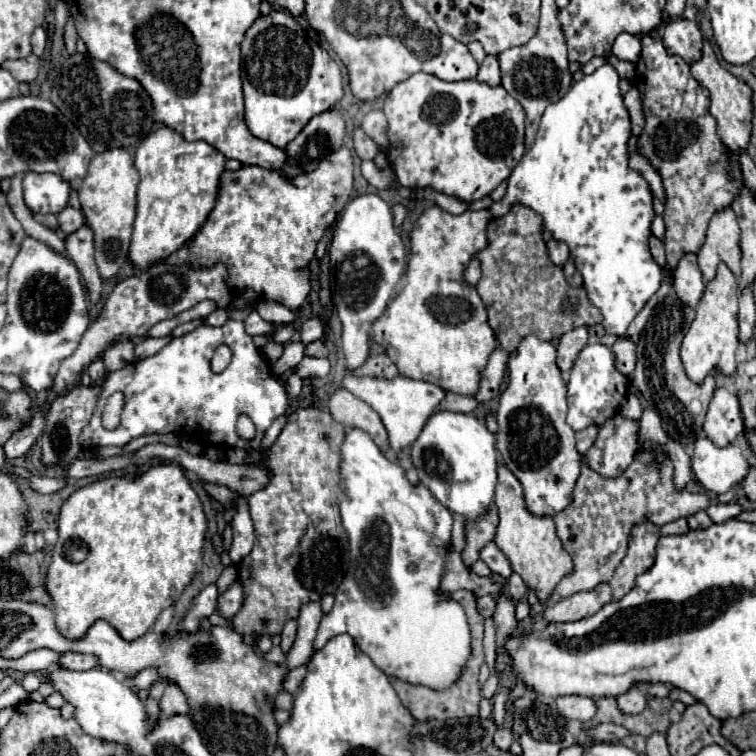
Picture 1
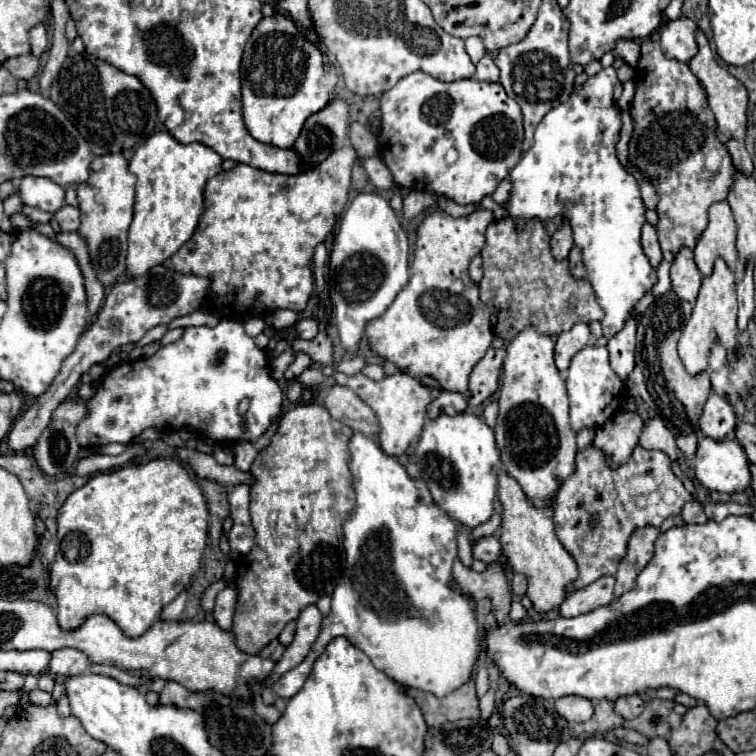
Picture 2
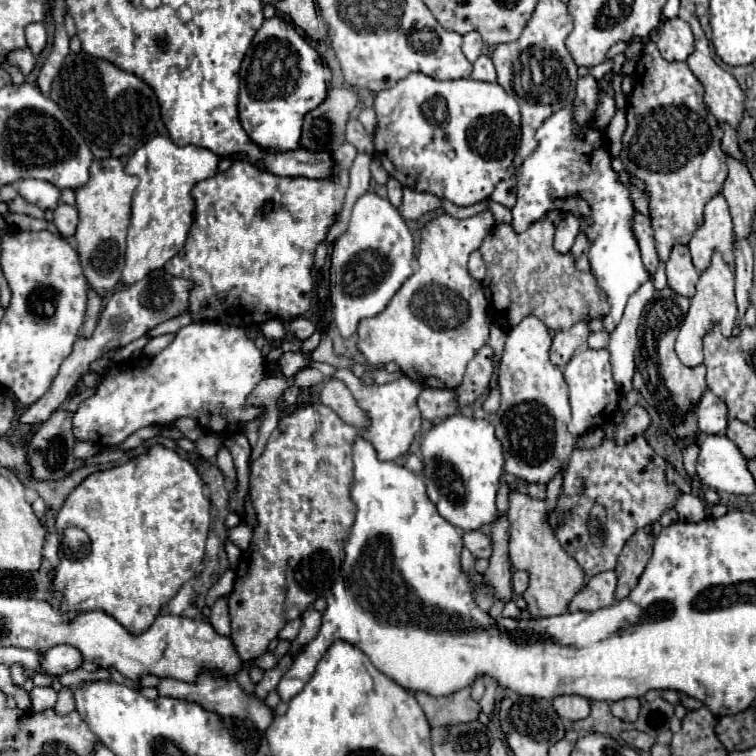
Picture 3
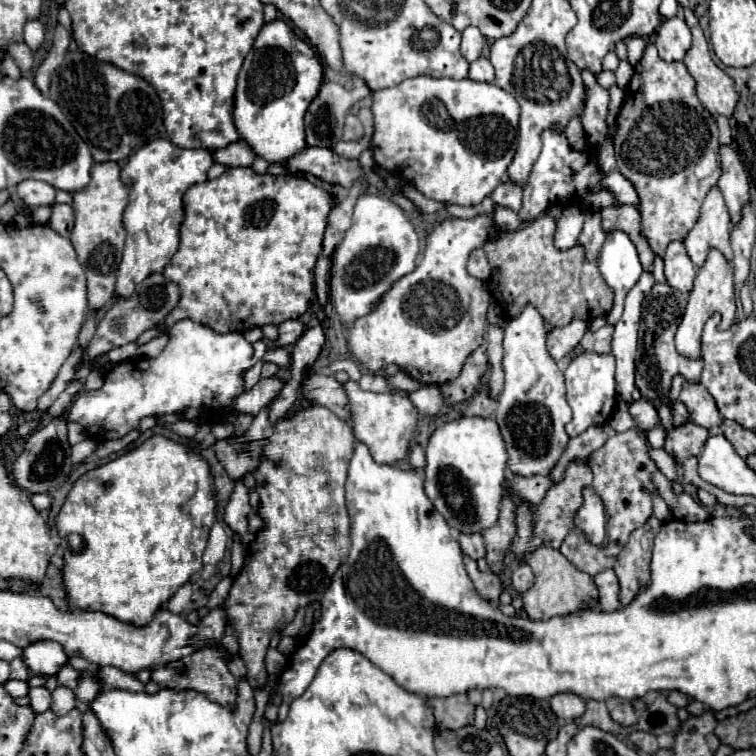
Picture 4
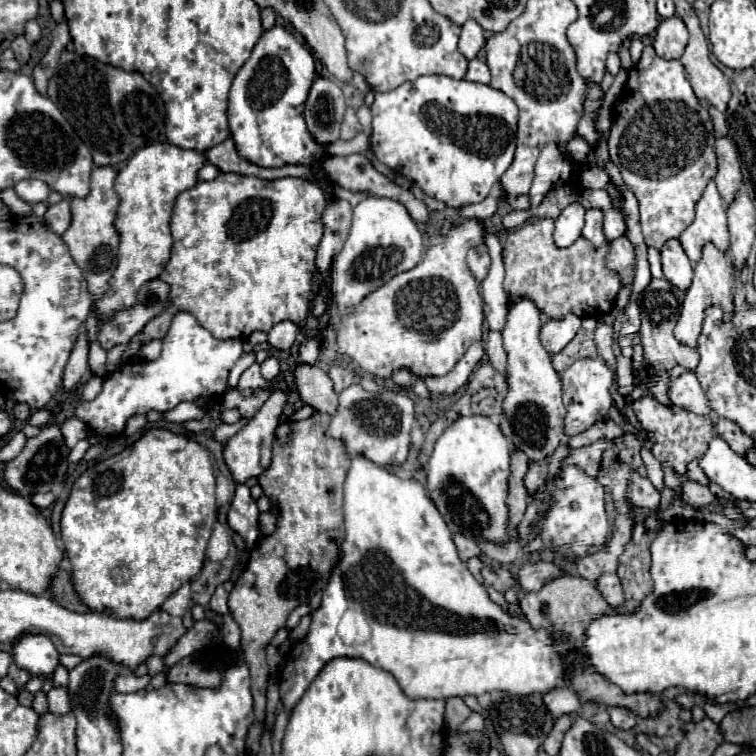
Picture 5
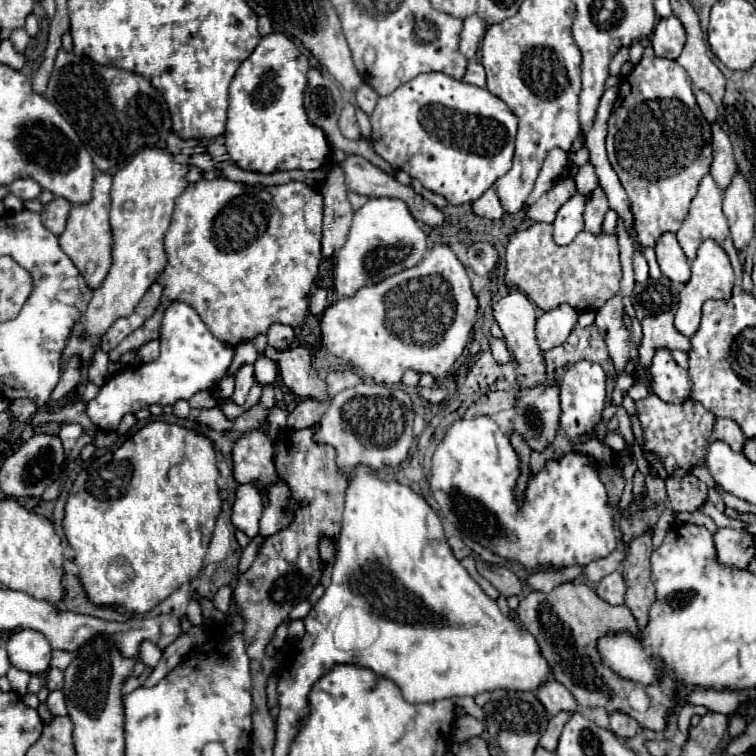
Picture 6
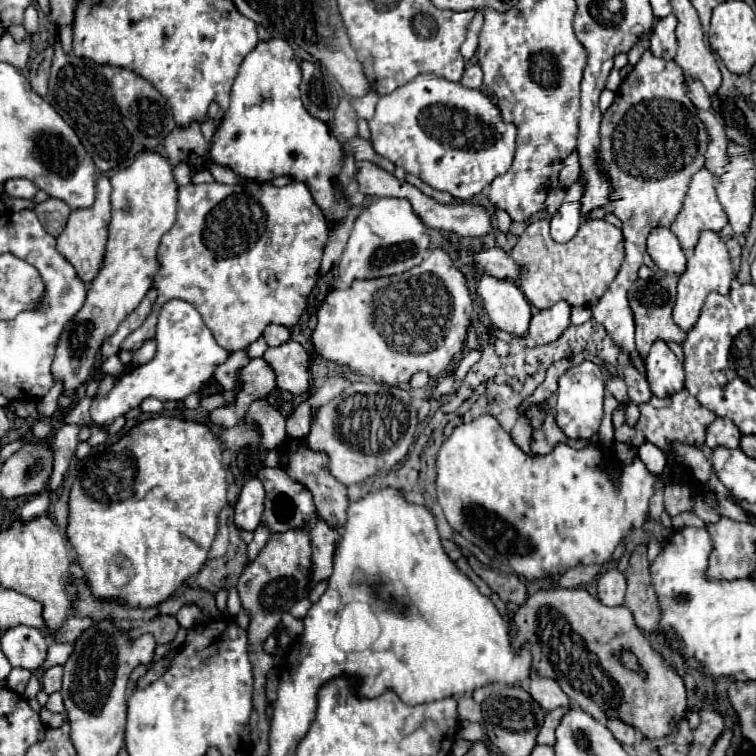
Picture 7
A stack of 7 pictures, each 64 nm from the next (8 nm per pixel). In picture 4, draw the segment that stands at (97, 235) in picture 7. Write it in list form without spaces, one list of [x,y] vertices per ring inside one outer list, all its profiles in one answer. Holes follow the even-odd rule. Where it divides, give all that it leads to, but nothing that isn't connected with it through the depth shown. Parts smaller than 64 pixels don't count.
[[[116,162],[94,164],[90,170],[90,184],[86,190],[74,194],[76,224],[70,232],[70,242],[78,254],[78,262],[88,270],[88,302],[92,312],[100,312],[114,294],[116,268],[124,248],[124,226],[122,212],[128,204],[128,186],[120,182],[120,166]]]

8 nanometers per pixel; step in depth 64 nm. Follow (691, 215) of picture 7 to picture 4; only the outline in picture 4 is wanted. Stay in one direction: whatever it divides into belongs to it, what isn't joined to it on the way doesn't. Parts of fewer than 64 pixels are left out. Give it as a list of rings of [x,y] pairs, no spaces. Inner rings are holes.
[[[714,186],[702,202],[700,218],[696,226],[688,232],[688,238],[684,238],[684,246],[694,266],[702,266],[708,248],[718,248],[728,260],[732,260],[728,226],[730,226],[730,218],[728,218],[724,198],[720,190]]]

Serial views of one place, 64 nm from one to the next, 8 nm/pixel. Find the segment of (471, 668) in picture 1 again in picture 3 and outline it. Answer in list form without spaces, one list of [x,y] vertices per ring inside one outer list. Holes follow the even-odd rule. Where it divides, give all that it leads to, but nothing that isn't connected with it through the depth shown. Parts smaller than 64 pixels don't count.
[[[464,688],[446,698],[432,698],[424,692],[416,692],[416,698],[432,728],[474,722],[480,714],[480,706],[470,698],[470,688]]]

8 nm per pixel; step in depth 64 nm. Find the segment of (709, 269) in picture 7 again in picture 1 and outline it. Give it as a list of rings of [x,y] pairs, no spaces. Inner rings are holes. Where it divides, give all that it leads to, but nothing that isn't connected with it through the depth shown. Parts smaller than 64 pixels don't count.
[[[720,264],[716,278],[706,284],[702,300],[696,308],[696,318],[690,324],[680,348],[680,358],[686,374],[692,382],[700,384],[706,374],[718,368],[724,376],[736,372],[736,348],[738,348],[738,284],[728,266]]]

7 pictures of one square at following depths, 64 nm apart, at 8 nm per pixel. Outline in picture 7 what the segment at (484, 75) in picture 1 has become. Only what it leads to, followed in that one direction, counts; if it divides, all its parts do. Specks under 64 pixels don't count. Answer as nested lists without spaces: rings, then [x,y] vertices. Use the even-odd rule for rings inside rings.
[[[470,62],[464,70],[464,76],[460,80],[462,86],[468,86],[468,88],[474,88],[474,90],[480,90],[482,88],[482,70],[480,70],[480,64],[476,62]]]

